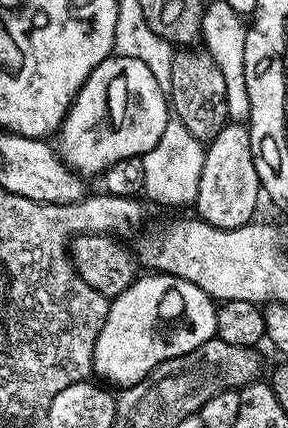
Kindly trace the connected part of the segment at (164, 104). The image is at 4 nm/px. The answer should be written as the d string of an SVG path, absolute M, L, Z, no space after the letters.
M114 54L89 74L73 98L55 136L55 151L62 163L78 175L97 177L115 161L147 154L157 145L170 120L171 104L151 69L135 57Z

